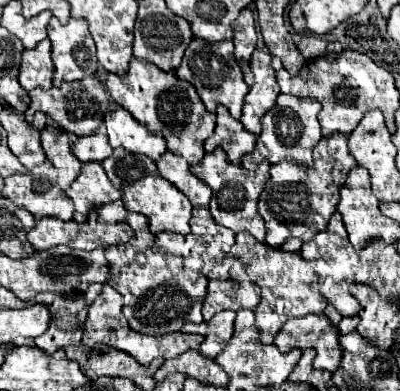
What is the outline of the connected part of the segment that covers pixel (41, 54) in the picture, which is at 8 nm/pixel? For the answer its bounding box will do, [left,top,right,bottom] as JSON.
[18,39,52,91]

